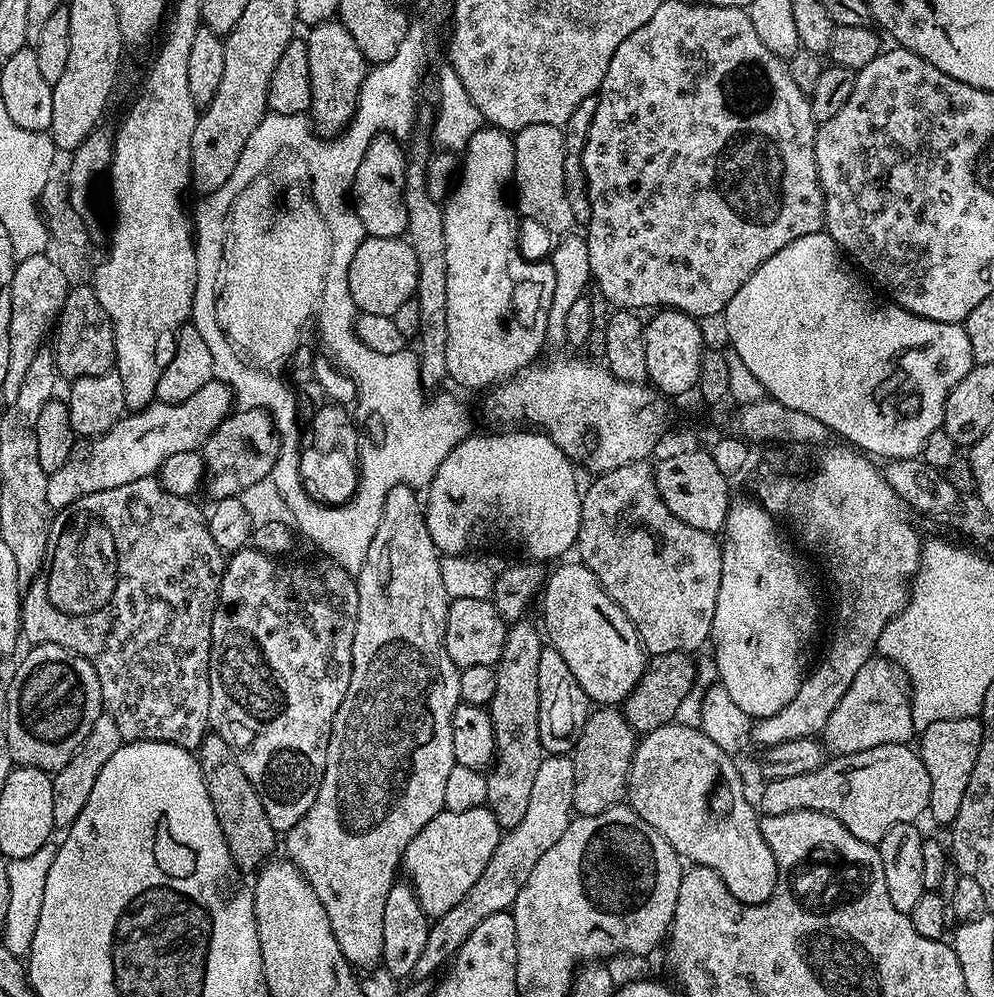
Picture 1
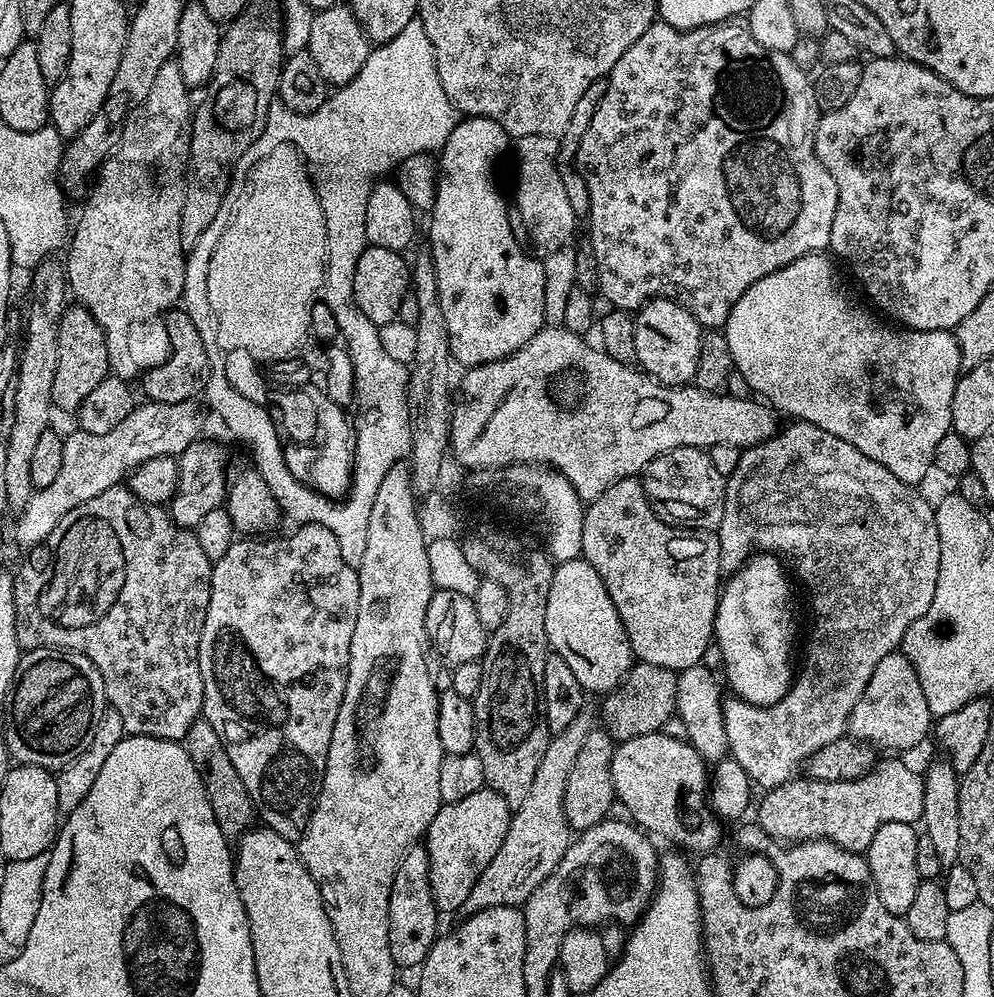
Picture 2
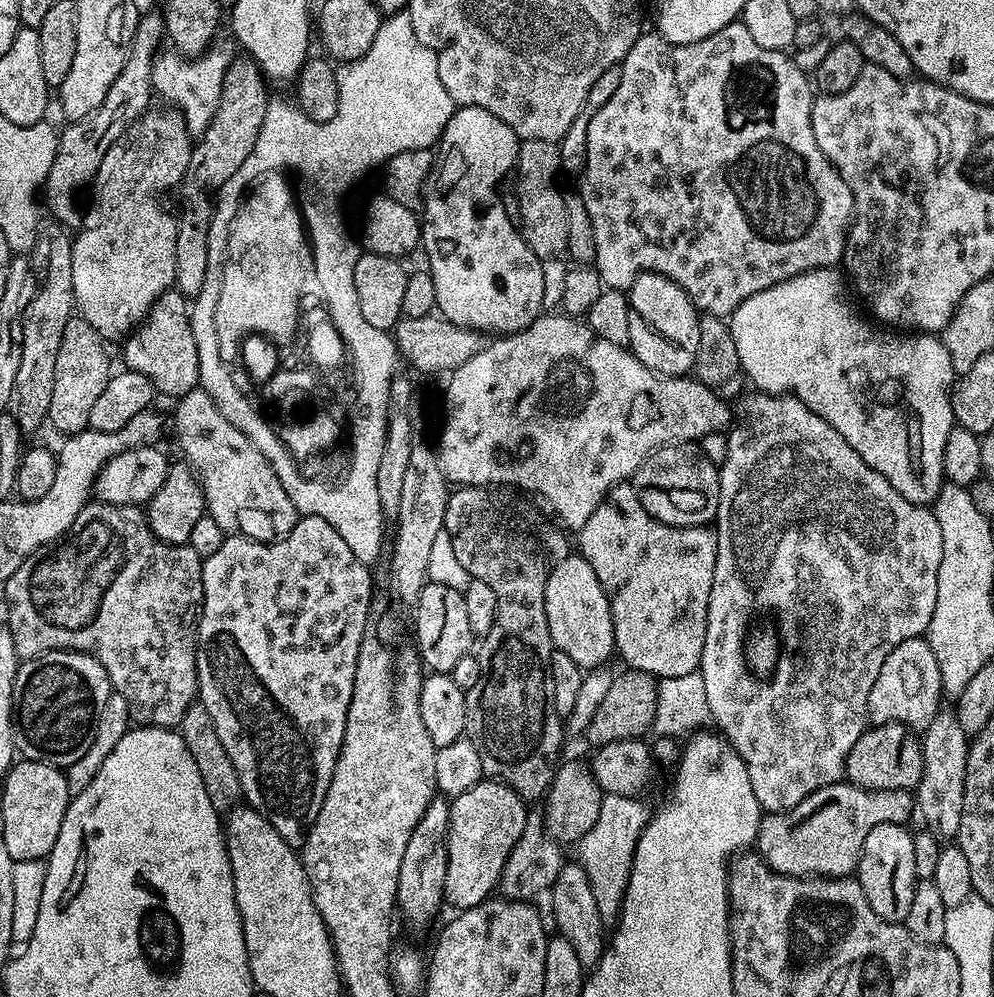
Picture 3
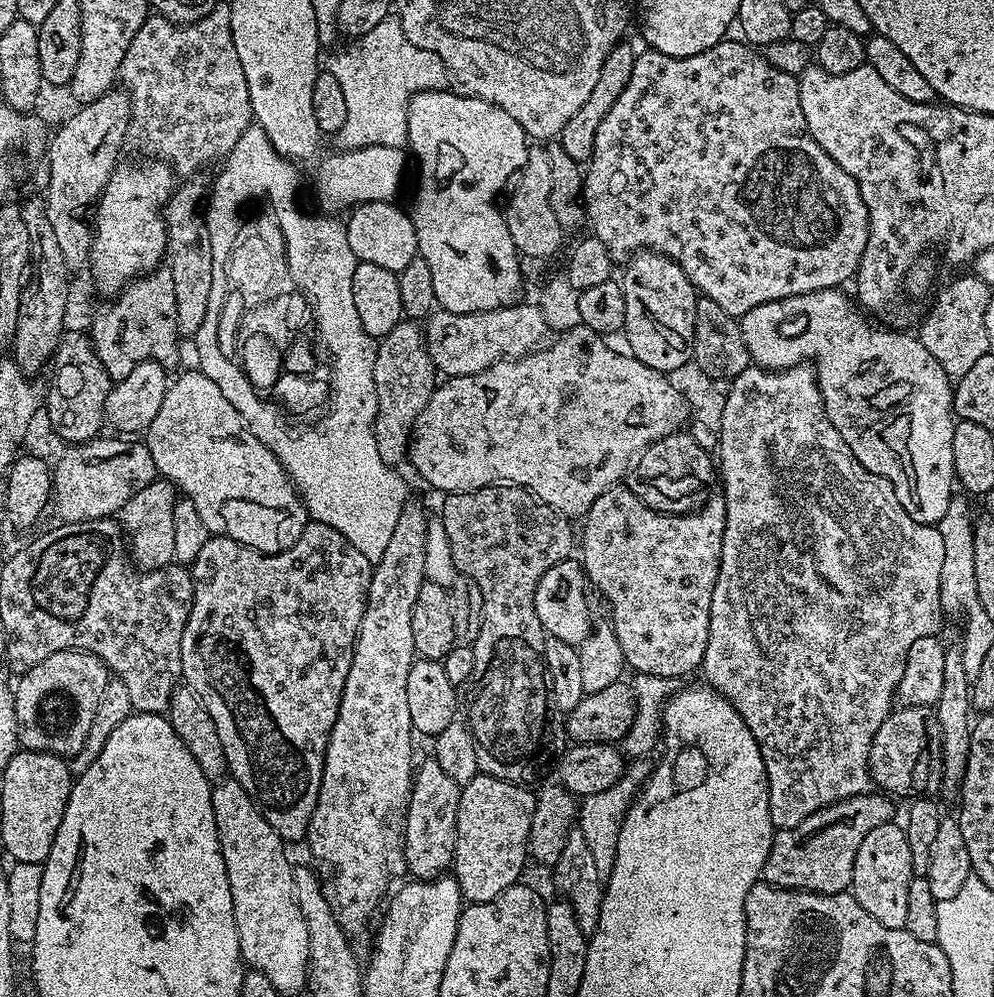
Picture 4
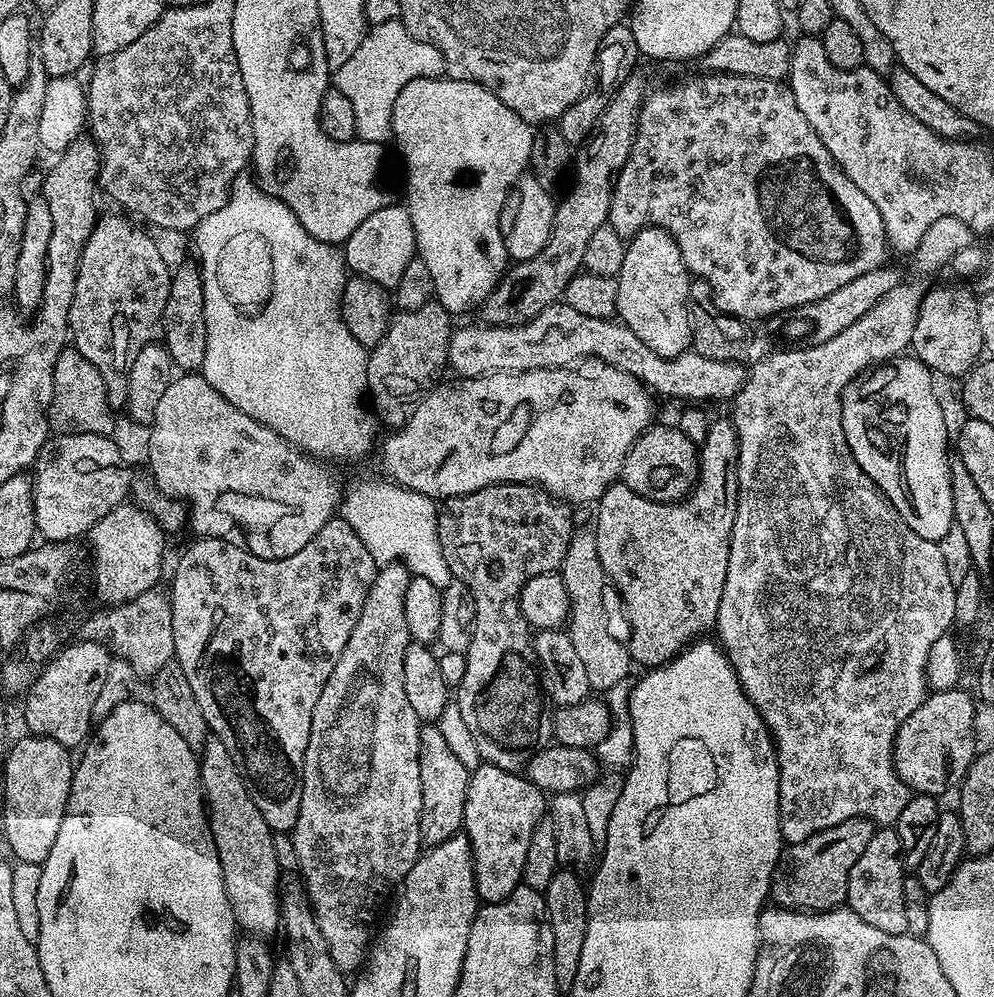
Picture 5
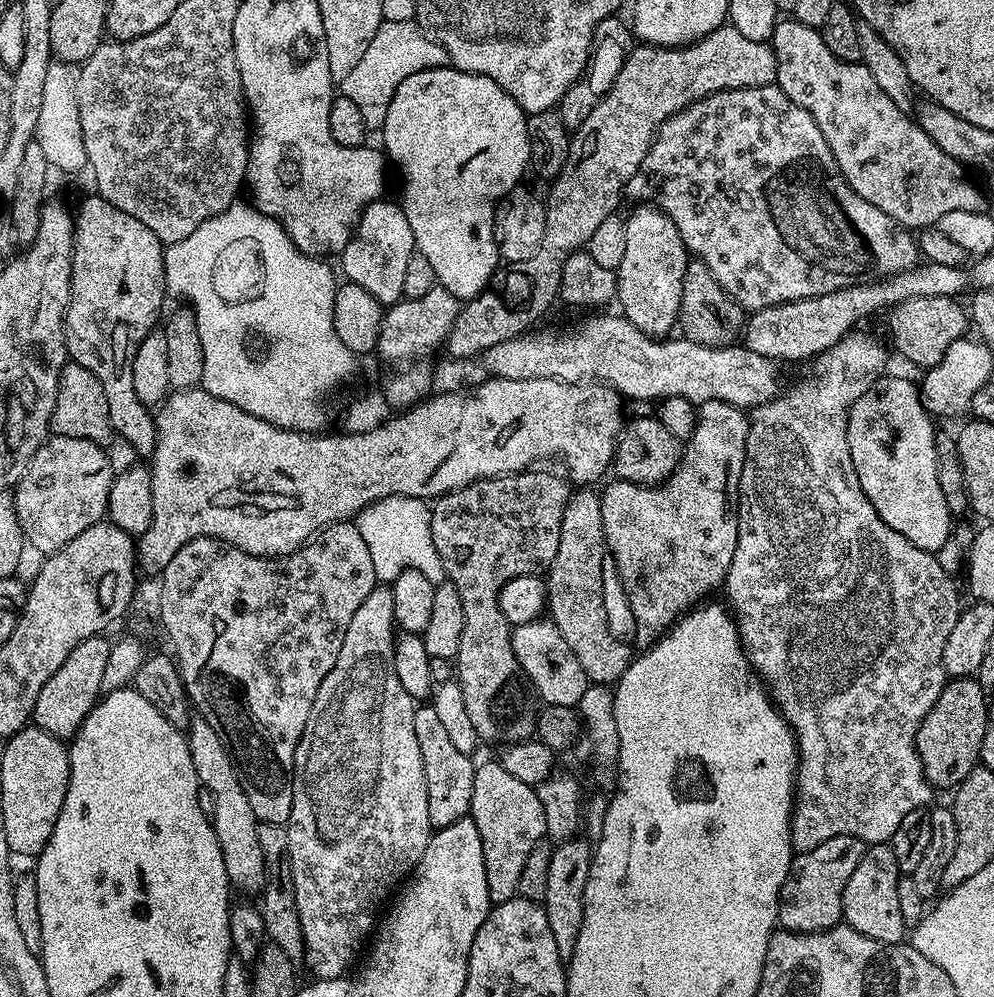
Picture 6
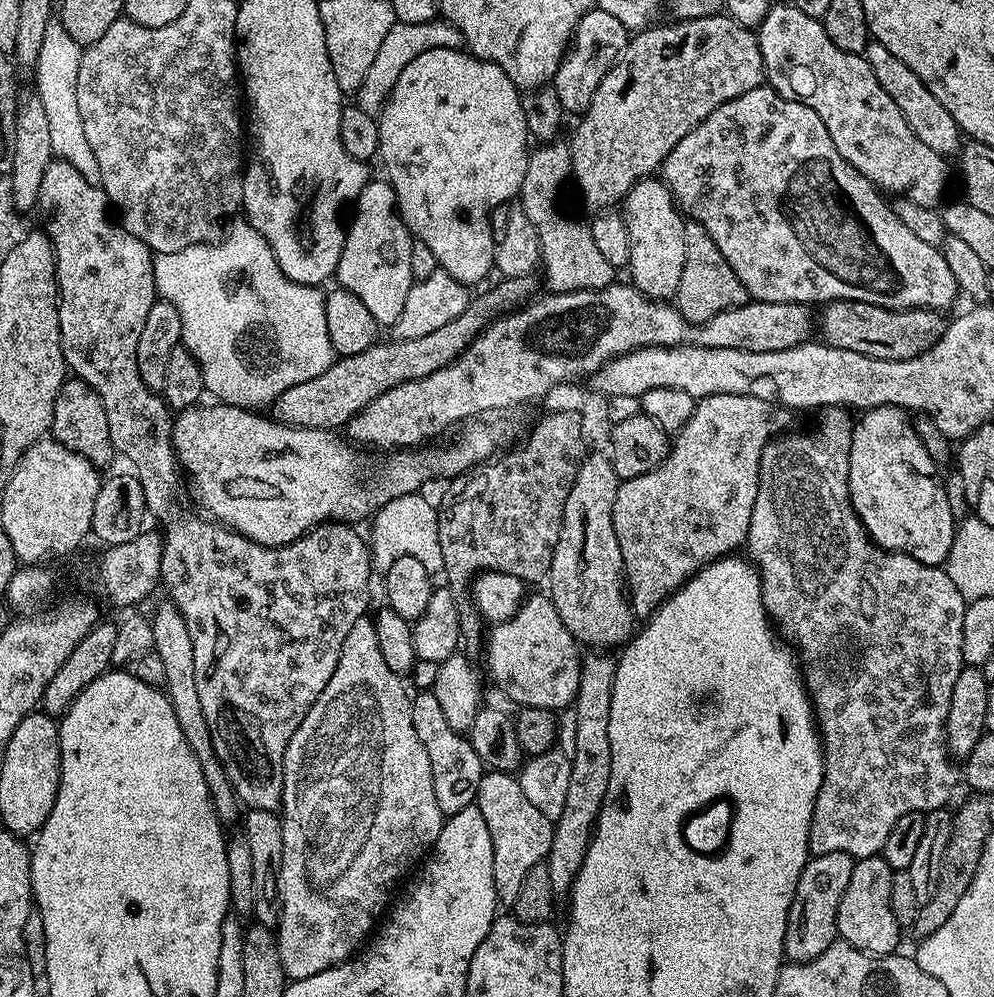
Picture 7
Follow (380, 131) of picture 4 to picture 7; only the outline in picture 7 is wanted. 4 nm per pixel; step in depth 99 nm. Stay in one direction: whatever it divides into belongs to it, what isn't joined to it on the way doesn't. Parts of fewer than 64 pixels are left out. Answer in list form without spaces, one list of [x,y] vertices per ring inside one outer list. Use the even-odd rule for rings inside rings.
[[[437,18],[421,24],[397,22],[390,30],[390,34],[386,34],[377,56],[374,57],[374,63],[370,65],[370,71],[367,72],[366,78],[362,78],[362,86],[354,94],[355,107],[373,114],[379,113],[388,101],[388,95],[394,90],[394,82],[398,82],[402,70],[406,70],[406,66],[410,66],[410,62],[414,62],[418,54],[431,48],[463,49],[464,47],[465,43],[460,31],[443,19]]]

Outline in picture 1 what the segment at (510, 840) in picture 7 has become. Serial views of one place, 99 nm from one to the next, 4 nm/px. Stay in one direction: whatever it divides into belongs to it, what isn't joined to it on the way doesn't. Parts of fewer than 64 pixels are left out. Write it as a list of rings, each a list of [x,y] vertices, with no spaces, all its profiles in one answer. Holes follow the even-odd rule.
[[[488,807],[462,810],[461,812],[439,812],[406,846],[402,861],[402,872],[416,889],[416,897],[422,910],[429,918],[446,914],[446,910],[454,910],[462,898],[478,882],[482,870],[486,870],[486,862],[490,862],[490,854],[498,846],[502,835],[500,823]]]

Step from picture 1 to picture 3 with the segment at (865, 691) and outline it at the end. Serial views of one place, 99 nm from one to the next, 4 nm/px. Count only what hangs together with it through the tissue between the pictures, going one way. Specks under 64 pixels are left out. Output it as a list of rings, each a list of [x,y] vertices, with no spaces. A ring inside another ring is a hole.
[[[915,636],[890,650],[886,662],[882,662],[874,690],[870,690],[868,719],[873,725],[904,724],[913,730],[925,730],[942,708],[940,696],[942,678],[938,658],[930,650],[927,639]]]

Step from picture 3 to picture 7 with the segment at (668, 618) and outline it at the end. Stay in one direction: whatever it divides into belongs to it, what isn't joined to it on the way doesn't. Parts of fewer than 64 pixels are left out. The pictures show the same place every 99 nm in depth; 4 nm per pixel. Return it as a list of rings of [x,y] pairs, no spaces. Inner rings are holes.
[[[714,394],[696,401],[696,408],[690,415],[689,421],[675,433],[668,449],[668,456],[654,470],[646,474],[638,474],[638,478],[620,480],[618,490],[614,494],[614,534],[618,534],[618,550],[622,550],[624,563],[623,579],[626,581],[626,596],[630,607],[637,617],[647,618],[659,610],[660,605],[674,595],[695,572],[700,572],[708,564],[722,556],[731,556],[736,548],[745,543],[750,530],[750,514],[754,514],[754,502],[758,498],[758,482],[760,481],[760,459],[765,443],[783,433],[789,427],[793,413],[783,404],[776,404],[766,398],[754,398],[746,394]]]

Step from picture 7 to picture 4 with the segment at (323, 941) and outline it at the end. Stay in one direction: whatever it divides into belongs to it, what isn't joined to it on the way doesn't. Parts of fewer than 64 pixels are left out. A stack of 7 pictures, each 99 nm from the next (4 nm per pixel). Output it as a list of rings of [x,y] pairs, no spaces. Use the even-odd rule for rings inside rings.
[[[415,502],[409,503],[398,518],[398,526],[394,526],[394,534],[390,534],[386,554],[375,561],[368,605],[356,635],[350,674],[346,674],[338,718],[330,730],[324,751],[318,802],[308,823],[306,845],[312,851],[313,858],[321,860],[333,872],[330,899],[340,924],[349,934],[355,934],[371,918],[376,899],[387,890],[388,883],[406,868],[402,836],[397,825],[396,828],[392,825],[392,816],[399,817],[407,809],[408,795],[412,793],[414,729],[410,722],[410,706],[406,702],[406,678],[410,674],[412,661],[417,659],[410,618],[414,602],[418,602],[418,590],[422,590],[426,583],[424,567],[428,561],[429,535],[427,514]]]

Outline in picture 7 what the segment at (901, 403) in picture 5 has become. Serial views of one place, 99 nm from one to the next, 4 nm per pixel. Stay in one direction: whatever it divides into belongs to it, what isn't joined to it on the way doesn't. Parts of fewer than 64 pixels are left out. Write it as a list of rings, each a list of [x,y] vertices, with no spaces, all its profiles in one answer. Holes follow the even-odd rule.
[[[892,404],[869,408],[859,417],[852,430],[852,445],[848,455],[848,489],[854,510],[864,524],[872,543],[889,552],[905,552],[923,564],[943,565],[956,537],[957,517],[952,517],[954,505],[947,501],[946,490],[938,465],[931,460],[920,440],[913,417],[905,409]]]

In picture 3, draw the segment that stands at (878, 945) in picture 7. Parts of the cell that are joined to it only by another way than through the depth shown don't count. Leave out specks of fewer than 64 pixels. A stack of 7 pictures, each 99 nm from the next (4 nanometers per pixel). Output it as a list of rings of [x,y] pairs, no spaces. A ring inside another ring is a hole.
[[[902,824],[874,826],[874,830],[866,834],[866,842],[860,855],[858,879],[862,890],[866,890],[866,899],[869,900],[874,914],[878,914],[878,918],[889,920],[891,924],[904,921],[916,889],[913,833],[907,832],[908,830]]]

